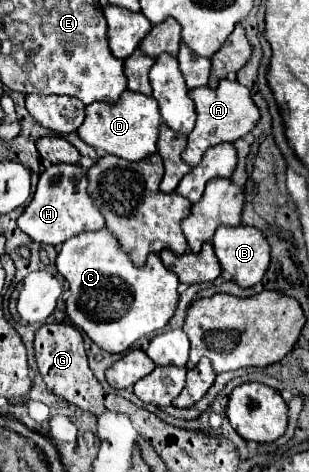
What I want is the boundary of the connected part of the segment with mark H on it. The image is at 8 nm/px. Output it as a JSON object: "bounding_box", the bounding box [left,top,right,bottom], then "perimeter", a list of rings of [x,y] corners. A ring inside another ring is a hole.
{"bounding_box":[18,165,104,245],"perimeter":[[[48,165],[46,171],[40,175],[32,201],[26,205],[22,217],[18,219],[18,227],[32,241],[46,245],[62,245],[68,237],[102,229],[104,217],[92,205],[86,187],[88,179],[80,165]]]}

